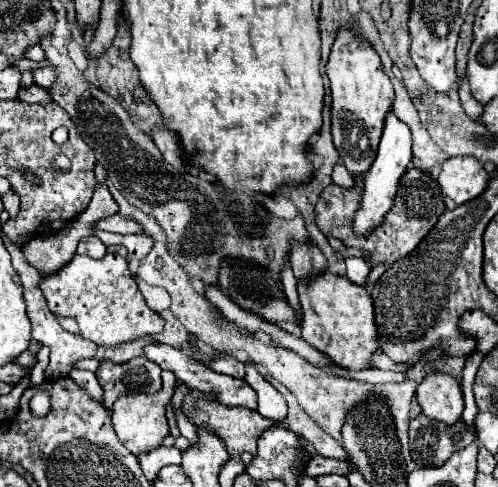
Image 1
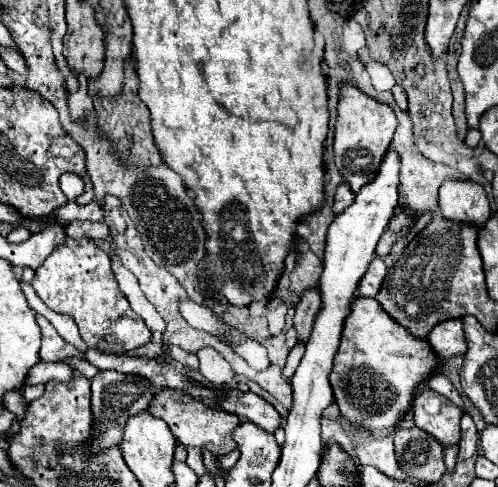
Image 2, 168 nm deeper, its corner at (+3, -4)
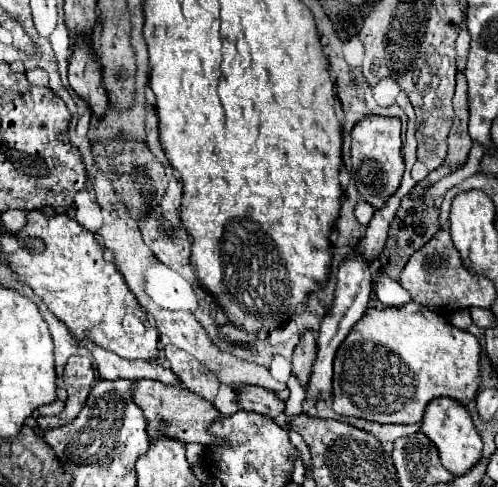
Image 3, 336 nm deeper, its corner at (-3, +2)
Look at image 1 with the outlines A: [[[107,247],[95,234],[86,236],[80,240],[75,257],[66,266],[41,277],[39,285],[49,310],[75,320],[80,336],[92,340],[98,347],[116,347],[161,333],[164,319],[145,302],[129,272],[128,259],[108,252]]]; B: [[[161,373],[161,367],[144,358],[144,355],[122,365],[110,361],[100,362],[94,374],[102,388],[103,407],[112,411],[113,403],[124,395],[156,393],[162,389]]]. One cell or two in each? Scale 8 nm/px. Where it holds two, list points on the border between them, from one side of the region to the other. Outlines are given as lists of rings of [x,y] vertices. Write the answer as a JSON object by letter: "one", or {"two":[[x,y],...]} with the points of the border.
{"A":{"two":[[107,253],[100,258],[91,257],[87,254],[76,254]]},"B":"one"}

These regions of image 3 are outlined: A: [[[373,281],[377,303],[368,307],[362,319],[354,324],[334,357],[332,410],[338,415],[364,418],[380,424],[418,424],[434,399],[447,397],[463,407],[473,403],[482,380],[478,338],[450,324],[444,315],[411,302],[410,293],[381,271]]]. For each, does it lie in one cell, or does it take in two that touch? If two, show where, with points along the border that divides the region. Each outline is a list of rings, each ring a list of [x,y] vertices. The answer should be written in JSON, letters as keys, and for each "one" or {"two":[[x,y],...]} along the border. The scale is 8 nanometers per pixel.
{"A":{"two":[[410,302],[401,307],[382,306],[377,303]]}}

